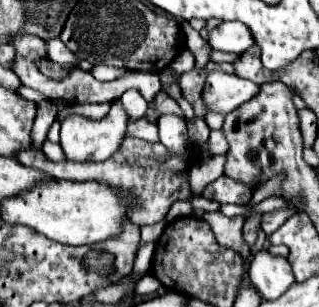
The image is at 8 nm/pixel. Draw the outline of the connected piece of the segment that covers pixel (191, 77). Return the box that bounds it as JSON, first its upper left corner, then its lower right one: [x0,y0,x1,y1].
[178,63,235,117]

